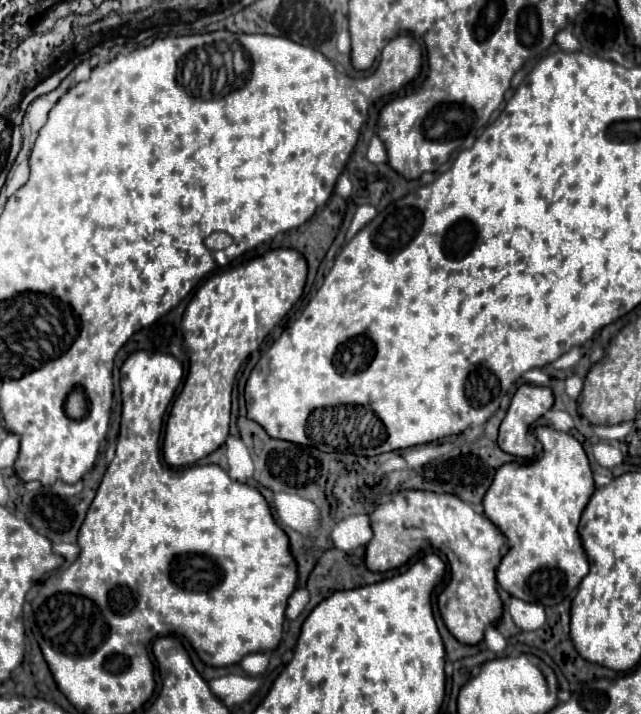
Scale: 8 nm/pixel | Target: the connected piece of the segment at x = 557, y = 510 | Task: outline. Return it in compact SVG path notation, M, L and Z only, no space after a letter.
M538 426L533 434L538 438L536 456L524 464L518 462L502 464L496 470L496 476L482 504L486 518L494 522L502 530L502 534L510 540L510 550L496 568L498 586L504 588L510 596L516 596L524 602L554 606L560 604L564 598L568 598L578 588L580 580L588 574L588 560L578 536L578 522L582 510L586 508L594 492L594 480L588 456L574 436L558 432L552 426Z

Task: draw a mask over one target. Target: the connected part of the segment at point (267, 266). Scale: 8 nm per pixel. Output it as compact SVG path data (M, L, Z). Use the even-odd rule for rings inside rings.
M280 248L280 250L272 250L264 256L238 264L238 266L226 268L224 272L210 276L196 290L182 318L184 346L190 358L190 370L188 370L184 388L174 400L168 422L166 422L164 448L162 448L166 464L170 466L194 464L224 444L228 436L231 394L236 372L240 364L250 356L250 352L259 348L262 340L268 336L268 332L274 326L278 326L296 304L296 300L302 296L304 284L306 284L306 260L302 260L302 254L292 248Z

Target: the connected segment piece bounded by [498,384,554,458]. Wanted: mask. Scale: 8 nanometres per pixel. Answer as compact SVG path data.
M522 384L510 402L506 418L500 424L498 446L512 456L530 458L534 454L534 446L528 440L530 424L548 412L552 404L554 396L550 388Z

